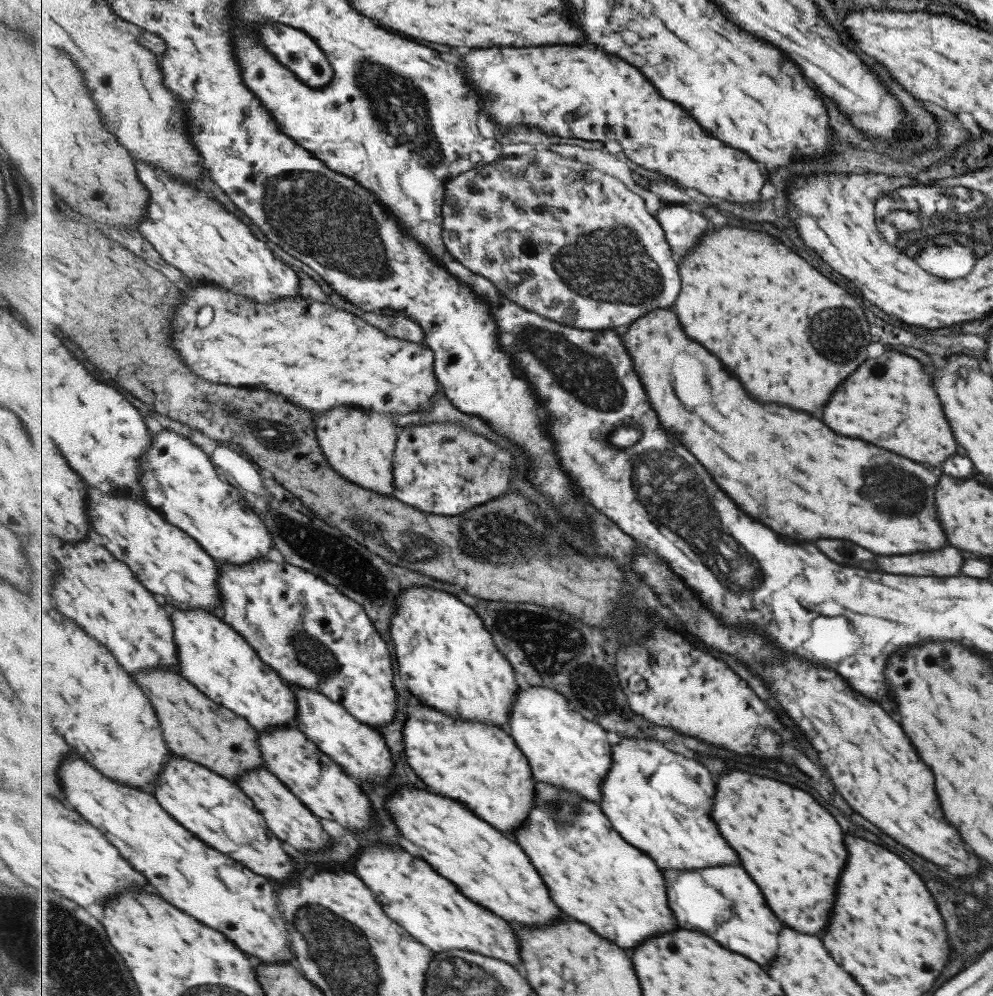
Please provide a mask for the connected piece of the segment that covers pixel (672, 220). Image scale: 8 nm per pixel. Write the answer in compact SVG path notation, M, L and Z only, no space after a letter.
M661 204L656 216L676 256L677 252L689 254L689 250L695 248L699 240L697 236L703 236L709 228L709 220L705 218L705 214L693 212L685 206Z

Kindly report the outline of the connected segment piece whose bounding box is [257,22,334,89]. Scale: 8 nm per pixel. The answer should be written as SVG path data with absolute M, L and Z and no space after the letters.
M279 22L257 26L257 31L259 31L261 44L274 53L285 67L291 69L301 83L305 83L312 89L323 89L334 79L333 65L327 58L326 52L322 50L321 45L310 34Z

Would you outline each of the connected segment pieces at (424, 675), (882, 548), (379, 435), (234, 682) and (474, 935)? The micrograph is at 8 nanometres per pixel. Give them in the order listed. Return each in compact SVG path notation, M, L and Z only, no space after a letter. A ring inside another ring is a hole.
M429 586L409 588L397 598L391 616L390 634L395 640L400 678L421 703L467 720L485 720L499 726L509 722L511 710L515 710L515 703L518 702L519 686L513 674L514 669L511 661L495 644L493 634L483 624L483 618L471 606L443 590Z
M660 308L647 313L647 315L639 318L635 321L635 324L628 328L628 331L623 335L625 340L627 340L627 350L631 356L633 356L635 368L638 370L639 376L642 377L643 384L646 385L647 397L651 398L651 402L655 404L654 409L659 412L659 418L663 420L663 428L667 428L667 432L675 434L677 436L677 441L681 442L686 449L695 455L701 464L705 465L705 468L711 472L715 479L715 482L721 486L737 504L739 508L743 509L745 512L749 513L751 517L761 521L763 524L769 526L775 530L775 532L789 538L795 538L795 540L819 540L819 538L837 538L837 540L851 540L875 554L913 554L913 552L923 552L923 550L933 550L933 548L939 548L945 544L945 536L935 520L935 508L933 508L933 486L937 482L937 476L939 476L939 470L937 468L923 468L915 462L911 462L906 458L901 458L900 456L895 456L886 450L877 448L876 446L871 446L861 440L855 440L855 438L843 438L843 436L837 436L835 432L831 432L821 420L809 416L804 412L797 412L793 408L788 406L781 406L781 404L761 404L757 400L753 400L747 390L743 388L743 384L733 378L727 368L723 366L723 362L711 354L705 346L701 346L699 342L693 342L685 330L681 328L681 322L679 322L679 316L673 312L671 309ZM681 354L691 354L693 360L699 360L703 364L703 370L705 370L705 376L707 380L711 380L711 404L701 404L701 406L685 406L681 404L679 400L679 394L677 394L677 388L675 388L675 362Z
M343 405L343 408L333 408L327 414L317 416L316 428L323 452L337 472L369 490L384 495L394 494L394 460L401 431L395 423L395 416L373 412L373 409L363 410L363 407Z
M170 609L170 620L174 622L174 639L178 642L180 673L187 677L201 692L215 702L235 711L254 725L257 732L269 731L273 727L297 726L299 722L298 697L291 686L262 657L250 641L236 628L227 624L223 617L209 609Z
M377 844L361 850L355 870L379 896L387 914L435 953L469 950L507 961L523 971L523 946L519 944L517 932L509 926L511 923L493 914L489 908L469 900L459 892L457 884L443 878L426 860L411 856L397 846Z

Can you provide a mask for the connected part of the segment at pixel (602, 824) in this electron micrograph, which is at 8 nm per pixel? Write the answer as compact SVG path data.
M539 781L535 786L539 796L531 820L519 828L517 842L535 860L535 868L547 880L555 904L623 948L637 948L647 938L677 928L657 862L623 840L600 803L553 783Z

